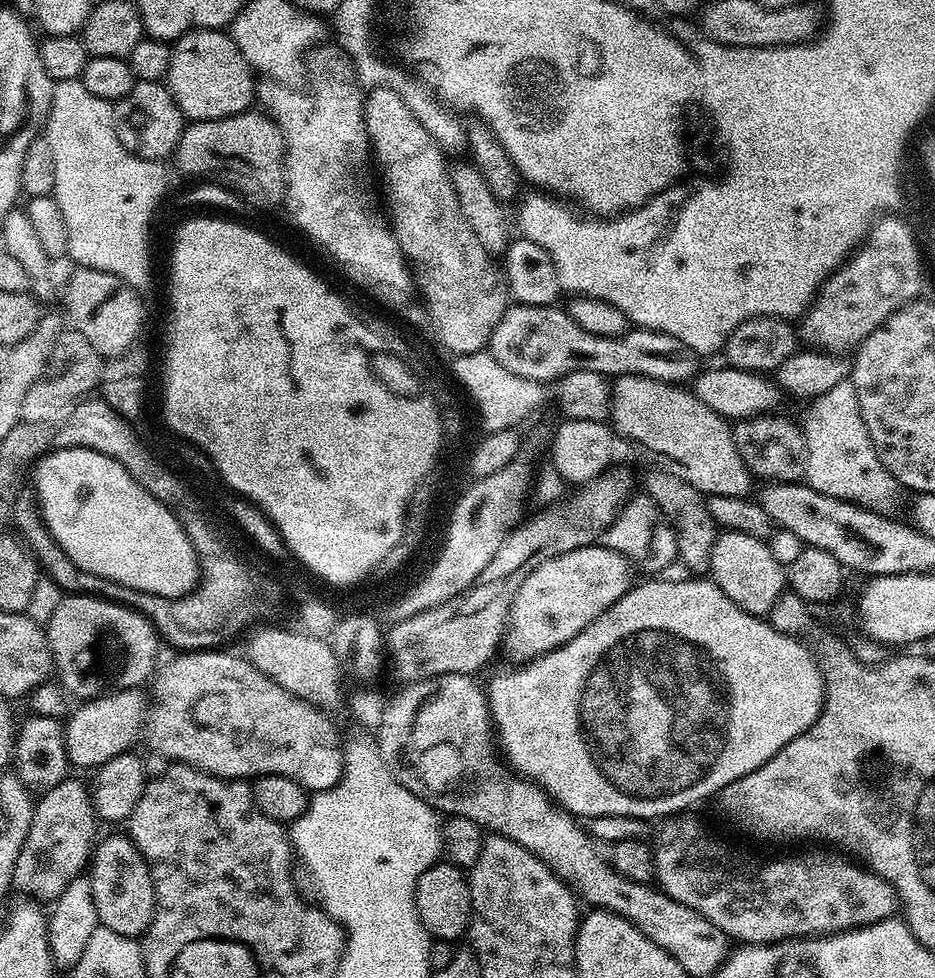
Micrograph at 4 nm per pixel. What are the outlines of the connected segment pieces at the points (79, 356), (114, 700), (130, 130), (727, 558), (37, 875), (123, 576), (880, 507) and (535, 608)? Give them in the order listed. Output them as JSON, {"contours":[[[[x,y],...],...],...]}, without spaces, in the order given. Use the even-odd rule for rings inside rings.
{"contours":[[[[75,330],[61,331],[56,339],[56,345],[52,348],[50,371],[37,380],[36,384],[30,386],[26,402],[22,402],[22,417],[30,423],[59,421],[74,404],[95,393],[101,383],[102,358],[98,350],[94,350],[94,346],[90,346],[90,342],[86,342],[86,338],[82,338],[82,334]]],[[[127,688],[76,706],[80,708],[74,709],[72,717],[64,724],[69,765],[95,770],[110,758],[129,751],[146,728],[146,696],[142,693],[140,688]]],[[[137,80],[124,100],[115,101],[118,138],[127,152],[142,160],[167,161],[175,153],[180,136],[186,127],[186,118],[174,102],[167,83],[158,80]]],[[[727,530],[721,531],[717,535],[714,550],[710,554],[708,572],[712,583],[720,587],[722,594],[726,594],[726,598],[730,598],[730,602],[734,602],[736,608],[749,612],[751,616],[767,617],[770,606],[774,606],[774,601],[778,599],[778,594],[782,594],[786,590],[786,584],[784,584],[785,565],[780,564],[778,559],[774,558],[769,541],[759,536]]],[[[75,778],[62,781],[54,790],[46,790],[35,801],[32,810],[30,830],[26,834],[26,842],[22,842],[22,850],[18,854],[18,862],[14,862],[12,887],[18,893],[25,892],[25,897],[36,902],[53,902],[70,885],[72,879],[81,875],[89,867],[92,859],[92,849],[97,843],[96,824],[98,817],[96,808],[92,805],[92,793],[89,785]]],[[[56,448],[49,451],[36,460],[34,467],[31,469],[32,484],[36,487],[36,500],[40,510],[40,516],[44,520],[48,532],[56,540],[58,546],[62,548],[70,556],[70,561],[74,562],[81,573],[90,575],[98,575],[103,579],[108,579],[112,583],[121,584],[123,587],[133,588],[135,591],[145,592],[151,596],[165,596],[166,598],[176,598],[178,596],[186,596],[189,592],[197,587],[200,572],[199,562],[194,546],[187,537],[187,532],[180,524],[179,515],[169,505],[160,501],[158,497],[147,493],[127,473],[127,471],[119,465],[113,458],[106,457],[105,454],[95,453],[94,450],[84,448]]],[[[845,378],[838,382],[826,394],[813,397],[805,408],[804,416],[800,418],[807,450],[805,483],[828,497],[860,503],[864,508],[884,516],[900,513],[900,498],[904,490],[878,458],[866,422],[862,419],[852,380]]],[[[603,543],[588,544],[585,548],[570,550],[566,554],[558,554],[558,558],[550,558],[542,562],[516,587],[510,597],[508,605],[508,623],[502,637],[502,652],[512,659],[512,662],[527,662],[545,656],[553,652],[555,648],[561,648],[566,642],[570,642],[590,622],[594,622],[618,598],[622,598],[633,587],[633,565],[621,552],[610,550]]]]}

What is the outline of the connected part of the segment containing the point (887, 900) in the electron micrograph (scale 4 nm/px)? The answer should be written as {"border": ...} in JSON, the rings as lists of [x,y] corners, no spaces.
{"border":[[[680,814],[675,818],[665,819],[661,823],[664,825],[661,826],[660,833],[658,831],[655,833],[654,841],[656,840],[656,844],[654,843],[652,848],[652,862],[656,867],[654,880],[660,891],[667,896],[682,902],[682,906],[690,906],[690,910],[698,910],[698,914],[702,914],[702,918],[714,922],[714,926],[718,926],[718,930],[722,930],[728,935],[729,941],[739,942],[740,944],[777,944],[783,940],[798,940],[802,936],[831,936],[833,932],[848,932],[852,928],[865,928],[874,922],[893,919],[897,915],[898,901],[896,899],[896,890],[890,886],[890,882],[886,882],[877,872],[873,872],[871,868],[863,863],[857,862],[839,851],[796,852],[793,856],[776,856],[773,860],[751,860],[748,856],[739,856],[730,845],[723,844],[720,840],[715,840],[704,829],[704,824],[698,817],[688,815],[692,814]]]}

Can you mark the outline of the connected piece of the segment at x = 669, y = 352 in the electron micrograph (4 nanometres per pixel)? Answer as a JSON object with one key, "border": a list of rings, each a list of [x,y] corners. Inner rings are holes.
{"border":[[[513,303],[502,314],[498,326],[494,326],[487,351],[511,373],[539,382],[555,382],[578,370],[594,370],[594,374],[609,378],[649,376],[669,382],[691,381],[698,372],[697,353],[670,334],[633,327],[621,336],[602,338],[590,334],[590,330],[582,330],[567,310],[551,304],[526,306]]]}

